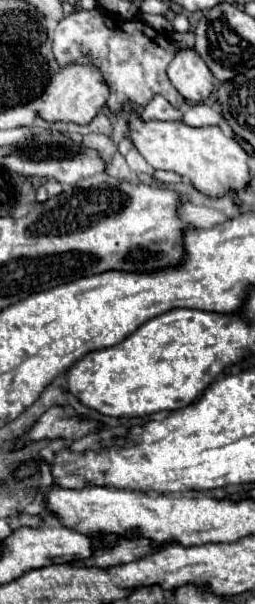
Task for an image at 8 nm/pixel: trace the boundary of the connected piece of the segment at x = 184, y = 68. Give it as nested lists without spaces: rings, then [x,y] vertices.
[[[178,50],[174,60],[168,66],[168,78],[174,84],[174,88],[192,104],[204,102],[212,86],[212,72],[208,70],[206,62],[196,54],[196,50]]]

